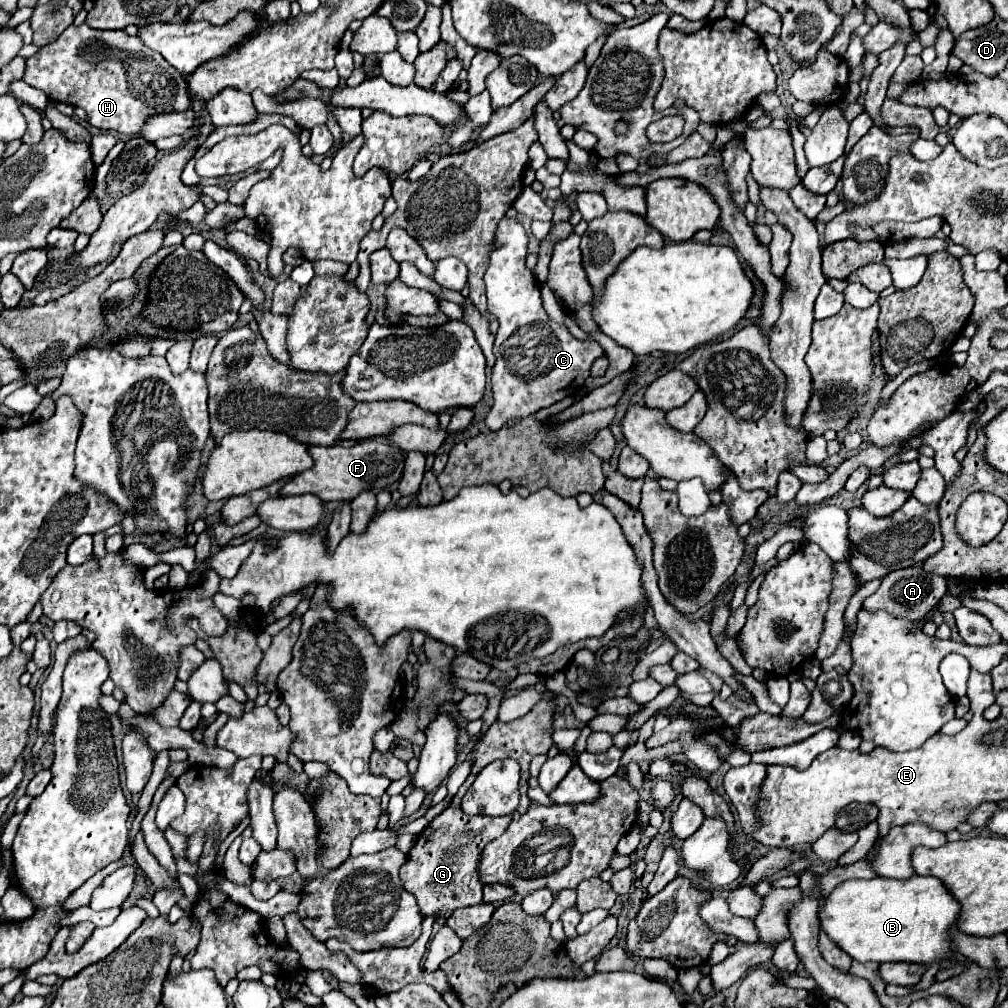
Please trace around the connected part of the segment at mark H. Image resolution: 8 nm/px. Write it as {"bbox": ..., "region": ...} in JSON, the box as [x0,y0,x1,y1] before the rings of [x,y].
{"bbox":[24,24,192,134],"region":[[[86,24],[78,28],[68,26],[52,44],[30,56],[24,82],[42,90],[54,102],[66,102],[84,108],[88,124],[106,132],[136,134],[138,128],[146,124],[146,116],[158,116],[162,112],[184,112],[186,108],[192,108],[192,96],[184,76],[166,64],[158,52],[146,48],[138,36],[128,36],[124,30],[94,30]]]}

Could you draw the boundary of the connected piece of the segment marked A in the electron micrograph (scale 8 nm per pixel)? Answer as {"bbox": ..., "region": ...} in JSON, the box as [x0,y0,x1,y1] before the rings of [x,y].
{"bbox":[864,566,946,620],"region":[[[918,566],[912,568],[902,568],[902,570],[894,570],[890,574],[886,574],[882,578],[882,584],[878,588],[876,594],[868,596],[864,600],[864,606],[868,612],[890,612],[892,616],[902,616],[908,620],[920,620],[922,616],[926,616],[946,594],[946,578],[938,576],[938,574],[928,574]]]}

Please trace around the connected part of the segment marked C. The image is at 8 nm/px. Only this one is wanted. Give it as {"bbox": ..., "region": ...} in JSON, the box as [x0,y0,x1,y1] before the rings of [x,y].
{"bbox":[484,216,604,430],"region":[[[505,216],[498,224],[484,276],[488,312],[500,322],[494,344],[496,366],[492,370],[494,406],[486,416],[486,426],[490,430],[502,428],[512,416],[526,418],[540,408],[576,394],[590,376],[592,362],[604,354],[598,342],[576,340],[566,328],[548,318],[542,308],[538,282],[526,268],[526,244],[528,236],[524,227],[516,218]]]}

